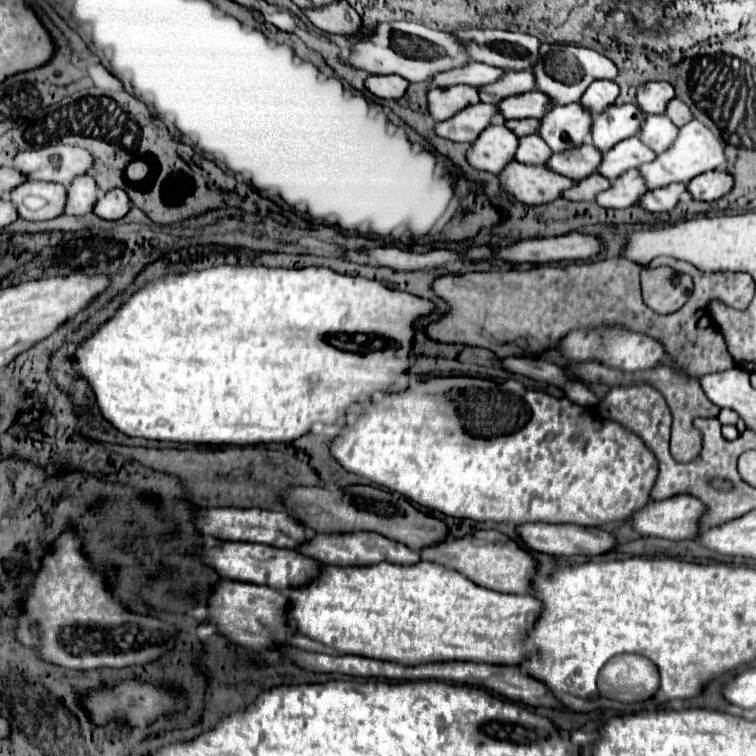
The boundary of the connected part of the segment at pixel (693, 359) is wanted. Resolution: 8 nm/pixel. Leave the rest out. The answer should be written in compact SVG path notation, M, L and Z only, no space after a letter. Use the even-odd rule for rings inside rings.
M672 257L654 259L648 269L670 265L672 269L686 271L694 279L694 293L686 307L670 315L658 315L644 305L640 295L640 273L642 267L630 259L602 259L594 263L568 265L568 267L538 267L532 271L490 271L490 273L466 273L466 275L444 275L434 281L434 291L452 305L452 311L438 323L428 327L428 335L442 343L462 343L474 347L486 347L498 357L538 357L548 349L558 349L560 341L574 329L598 329L620 325L624 329L644 333L662 343L672 365L656 365L654 369L638 373L622 373L600 365L600 361L568 363L572 371L584 383L614 385L640 385L648 383L658 389L674 417L670 451L680 463L690 463L698 457L702 447L702 435L692 425L694 417L716 417L720 407L714 405L698 385L706 373L718 373L734 367L734 359L726 349L722 331L712 325L706 329L698 327L704 309L710 301L722 301L732 309L746 309L754 297L754 281L748 273L702 273L686 261ZM558 285L558 289L556 289ZM678 367L678 369L676 369Z

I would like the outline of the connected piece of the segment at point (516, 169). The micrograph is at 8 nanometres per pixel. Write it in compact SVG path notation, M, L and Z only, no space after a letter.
M518 161L510 163L500 173L500 179L506 191L526 205L552 203L576 185L574 179L554 173L546 165L522 165Z

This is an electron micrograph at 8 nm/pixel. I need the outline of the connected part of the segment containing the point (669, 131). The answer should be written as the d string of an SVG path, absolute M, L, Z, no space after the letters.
M648 115L640 131L640 141L656 153L664 153L678 137L678 127L666 115Z

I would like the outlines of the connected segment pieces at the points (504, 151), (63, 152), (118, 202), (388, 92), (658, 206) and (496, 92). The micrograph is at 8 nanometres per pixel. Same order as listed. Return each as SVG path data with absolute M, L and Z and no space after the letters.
M490 125L468 151L468 161L480 171L500 173L510 161L514 161L514 149L518 137L504 125Z
M50 145L36 151L22 151L14 159L14 167L32 181L54 181L70 185L78 175L88 173L94 159L80 147Z
M112 189L104 193L94 205L94 213L102 219L122 219L130 211L130 197L122 189Z
M372 75L366 79L366 87L382 99L400 99L408 85L410 83L398 75Z
M672 183L668 187L662 187L662 189L654 189L650 193L646 193L640 201L640 205L648 211L654 211L654 213L664 213L664 211L672 211L678 201L680 201L680 195L686 191L686 185L684 183Z
M506 71L500 81L480 87L480 99L484 103L498 103L506 97L522 95L534 89L536 89L536 81L532 71Z

